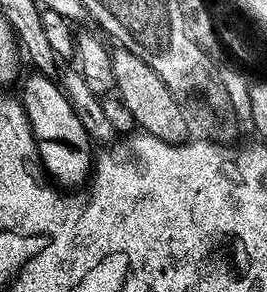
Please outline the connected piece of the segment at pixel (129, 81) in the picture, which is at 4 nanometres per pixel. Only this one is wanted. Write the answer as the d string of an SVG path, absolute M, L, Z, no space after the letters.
M117 47L115 51L110 52L112 59L112 71L115 79L115 91L119 93L124 107L129 111L134 121L139 125L137 126L142 132L151 134L152 137L161 139L164 142L171 143L172 145L184 144L190 138L189 123L180 107L181 104L166 84L163 83L157 75L153 73L153 69L147 67L143 62L138 61L132 53L127 52L125 49Z

